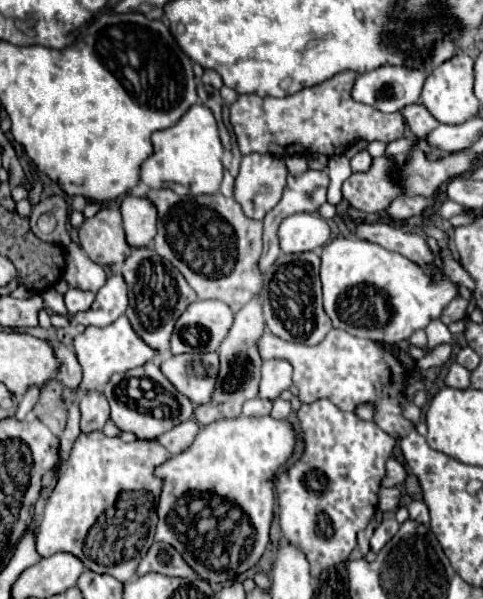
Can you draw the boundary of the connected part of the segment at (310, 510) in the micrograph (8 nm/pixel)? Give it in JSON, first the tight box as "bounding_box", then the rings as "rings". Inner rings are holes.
{"bounding_box":[278,399,396,577],"rings":[[[318,399],[314,403],[302,405],[298,417],[304,431],[304,455],[298,465],[290,467],[278,477],[278,507],[280,507],[280,527],[284,537],[298,545],[312,567],[312,577],[318,577],[326,567],[344,563],[350,551],[356,547],[358,531],[366,529],[374,517],[378,505],[378,489],[384,477],[384,465],[392,455],[396,439],[384,433],[374,421],[362,421],[354,411],[342,411],[330,399]]]}

